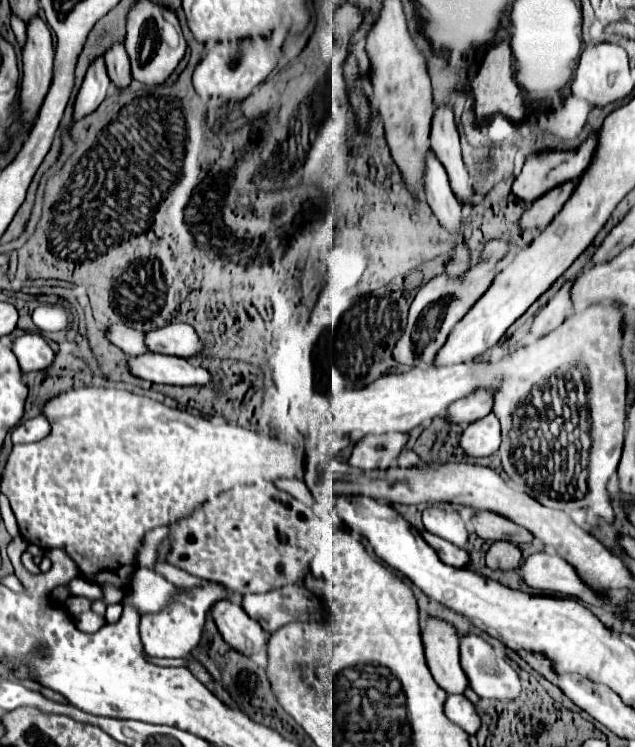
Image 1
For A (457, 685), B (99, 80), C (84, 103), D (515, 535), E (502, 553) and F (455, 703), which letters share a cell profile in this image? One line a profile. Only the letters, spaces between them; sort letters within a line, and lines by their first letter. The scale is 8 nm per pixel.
A
B C
D
E
F

